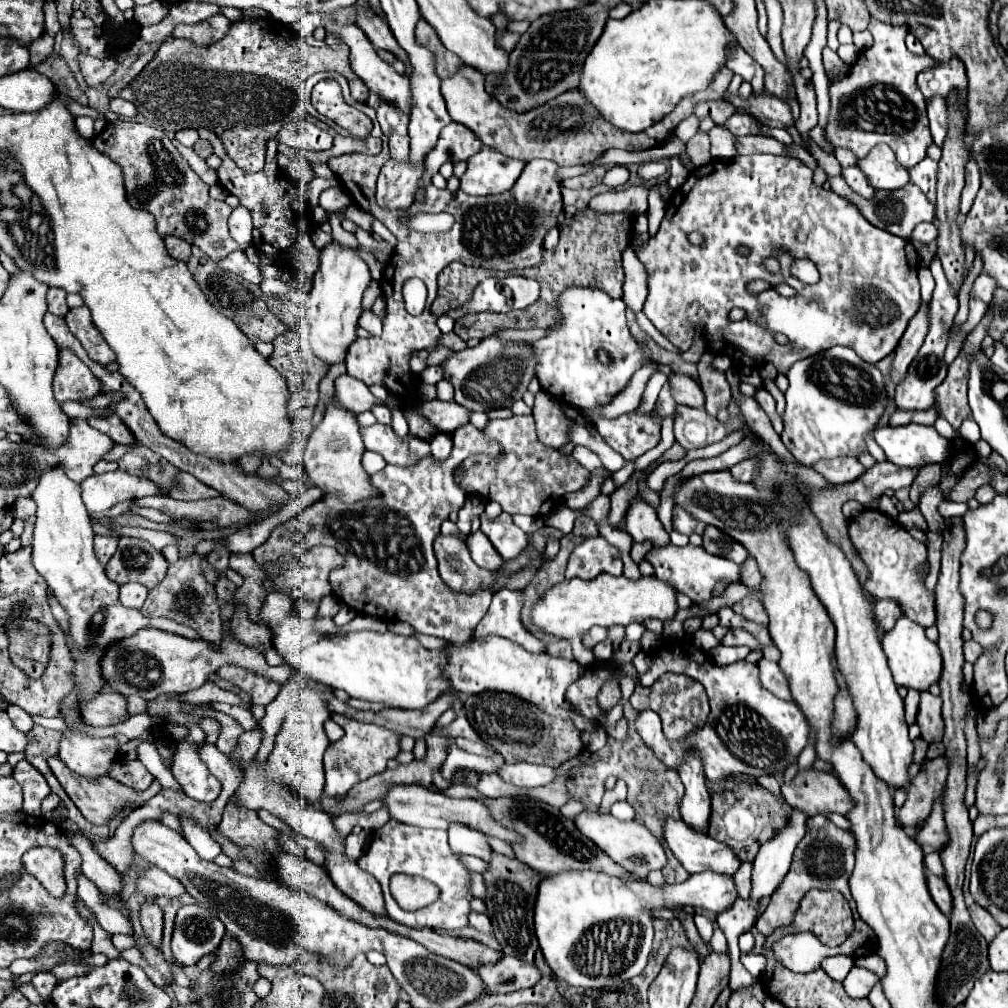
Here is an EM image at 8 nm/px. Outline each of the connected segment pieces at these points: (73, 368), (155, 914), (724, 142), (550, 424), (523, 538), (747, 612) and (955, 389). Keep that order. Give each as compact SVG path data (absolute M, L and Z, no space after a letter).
M59 349L59 367L53 379L53 393L59 403L95 397L99 387L89 367L71 349Z
M143 903L141 911L141 925L145 929L145 935L151 939L151 943L155 947L161 947L161 933L163 933L163 913L159 909L159 905L155 903Z
M715 125L709 131L709 137L711 137L711 155L713 157L731 159L737 155L737 139L727 127Z
M539 391L535 395L533 415L537 425L537 437L541 443L553 449L565 445L565 423L569 423L569 419L561 413L559 403L553 401L545 391Z
M481 513L479 519L481 519L481 531L489 537L489 541L503 559L517 557L529 541L527 535L513 523L509 513L501 513L495 519L487 517L487 513Z
M745 597L741 599L739 603L733 605L733 611L743 615L745 619L749 621L755 621L755 623L767 623L767 613L763 609L763 605L755 599L755 597Z
M957 357L949 367L945 381L935 389L935 407L939 417L947 419L953 429L961 429L961 423L971 417L967 403L967 363Z

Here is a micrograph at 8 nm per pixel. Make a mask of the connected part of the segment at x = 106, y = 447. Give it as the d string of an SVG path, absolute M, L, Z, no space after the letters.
M73 419L69 443L57 451L57 459L65 463L65 471L69 471L71 479L83 481L93 473L93 465L113 447L113 439L109 439L105 433L89 427L83 419Z

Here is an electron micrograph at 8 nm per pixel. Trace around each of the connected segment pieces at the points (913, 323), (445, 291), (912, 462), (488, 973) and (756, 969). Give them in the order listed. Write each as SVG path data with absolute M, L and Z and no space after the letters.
M923 305L917 311L917 315L909 321L909 327L903 333L903 337L895 349L895 359L891 363L891 381L895 385L899 385L905 379L911 361L915 359L915 355L921 349L921 343L927 335L927 311L929 311L927 305Z
M453 261L439 273L439 291L437 299L431 305L435 315L443 315L449 309L461 307L465 301L471 299L473 289L485 279L495 275L495 271L487 269L473 269L459 261Z
M927 425L879 427L875 441L885 451L887 461L899 467L923 467L929 463L943 463L949 455L949 441Z
M503 955L495 963L473 967L473 971L485 983L485 993L513 993L527 987L533 987L541 979L541 971L525 961L519 961L511 955Z
M753 953L741 955L740 961L756 979L758 979L761 973L765 970L767 962L762 954Z

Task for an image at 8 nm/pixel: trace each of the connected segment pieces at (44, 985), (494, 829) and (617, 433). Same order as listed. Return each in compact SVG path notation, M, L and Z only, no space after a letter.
M39 973L39 975L33 977L33 985L35 985L35 989L39 991L39 995L41 995L45 1001L49 1001L49 995L51 995L51 991L53 991L53 987L55 987L57 983L59 983L59 981L57 981L51 973Z
M395 783L389 785L387 795L383 799L383 807L389 811L389 815L393 819L397 819L401 823L417 825L417 827L447 829L449 819L457 819L459 823L465 823L467 827L473 827L487 835L495 835L503 841L517 839L517 835L513 835L513 831L505 831L505 827L501 827L499 823L493 823L493 819L489 819L489 811L485 811L485 805L479 803L477 799L451 799L451 797L445 797L443 793L433 793L419 785L395 785Z
M621 415L619 419L597 419L601 437L623 457L639 457L653 449L661 439L661 427L655 415Z

